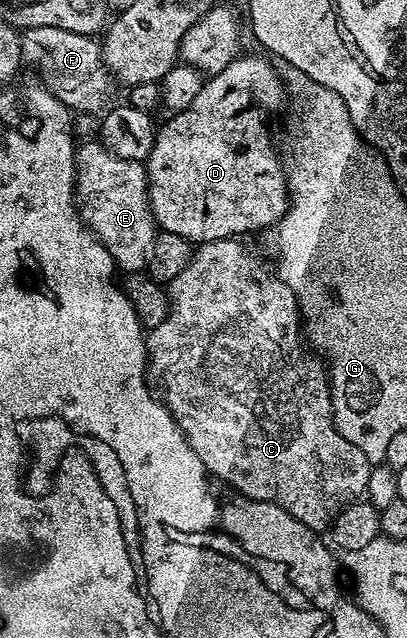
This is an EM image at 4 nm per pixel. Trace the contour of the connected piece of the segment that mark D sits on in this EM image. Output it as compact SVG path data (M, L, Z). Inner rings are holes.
M239 55L237 60L234 60L228 66L224 66L224 70L220 70L220 74L209 77L209 79L203 83L200 94L196 94L196 98L192 101L192 106L188 106L184 110L173 113L173 115L169 117L170 121L168 121L163 128L161 125L161 127L155 131L152 154L144 163L146 165L148 191L150 193L150 209L154 215L155 225L157 225L161 231L167 232L168 234L180 234L180 238L184 238L190 241L191 245L197 246L204 242L242 238L245 237L245 232L256 232L260 228L270 227L271 229L282 219L288 207L286 174L283 161L280 159L280 152L274 149L274 140L270 137L270 116L276 115L281 108L283 111L288 97L286 95L286 86L280 72L277 72L277 70L269 64L271 61L267 59L265 55L262 56Z

